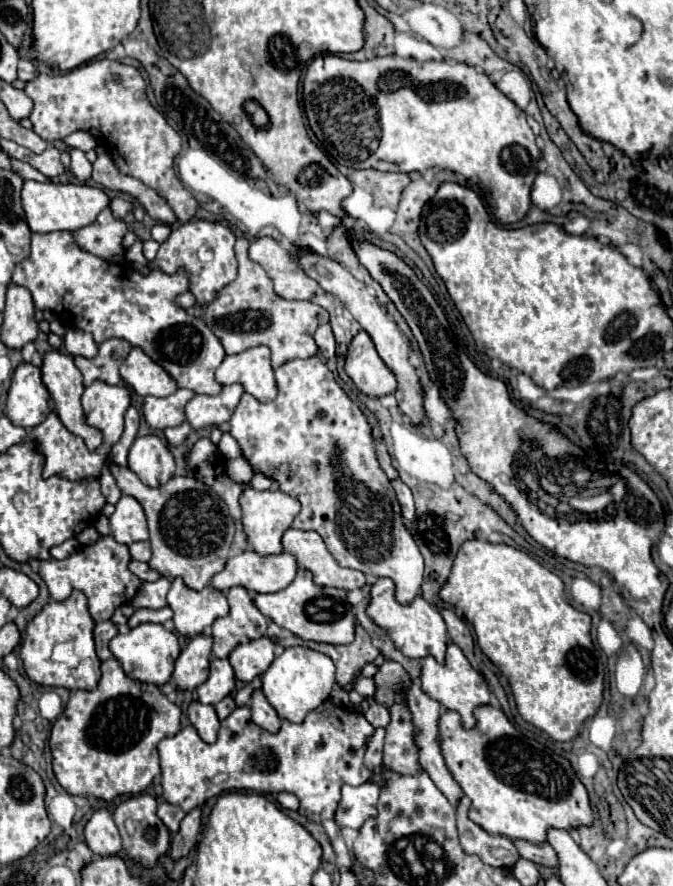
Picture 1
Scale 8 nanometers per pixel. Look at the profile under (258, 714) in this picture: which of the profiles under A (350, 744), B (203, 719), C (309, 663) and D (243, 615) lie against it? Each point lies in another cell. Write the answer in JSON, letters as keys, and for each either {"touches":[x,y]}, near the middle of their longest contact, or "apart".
{"A":{"touches":[260,725]},"B":"apart","C":{"touches":[270,704]},"D":"apart"}

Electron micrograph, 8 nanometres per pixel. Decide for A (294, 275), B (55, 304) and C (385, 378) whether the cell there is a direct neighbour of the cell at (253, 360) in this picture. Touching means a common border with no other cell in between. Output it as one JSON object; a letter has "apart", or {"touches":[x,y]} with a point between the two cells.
{"A":"apart","B":{"touches":[216,370]},"C":"apart"}

